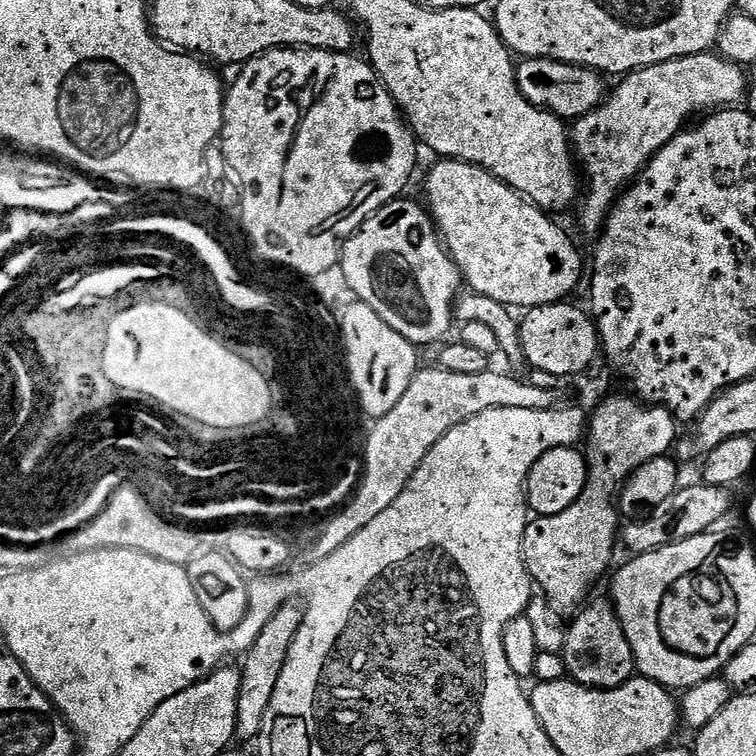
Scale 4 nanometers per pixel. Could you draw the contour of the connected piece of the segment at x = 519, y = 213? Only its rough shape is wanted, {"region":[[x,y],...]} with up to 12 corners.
{"region":[[435,162],[426,207],[463,283],[567,301],[586,260],[482,166]]}

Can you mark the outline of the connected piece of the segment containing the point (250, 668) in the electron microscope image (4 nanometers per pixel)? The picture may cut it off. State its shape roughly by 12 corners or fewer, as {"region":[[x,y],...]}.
{"region":[[283,604],[243,653],[236,735],[255,741],[304,621]]}

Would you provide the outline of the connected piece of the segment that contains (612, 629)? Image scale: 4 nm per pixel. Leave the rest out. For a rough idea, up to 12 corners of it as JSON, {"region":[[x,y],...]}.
{"region":[[611,599],[567,625],[567,675],[588,688],[633,679],[636,659]]}

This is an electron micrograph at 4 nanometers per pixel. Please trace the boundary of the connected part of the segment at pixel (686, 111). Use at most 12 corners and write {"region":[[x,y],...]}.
{"region":[[683,56],[627,73],[575,121],[581,226],[703,108],[745,99],[741,65]]}

